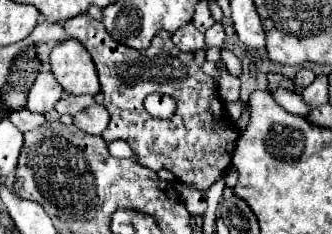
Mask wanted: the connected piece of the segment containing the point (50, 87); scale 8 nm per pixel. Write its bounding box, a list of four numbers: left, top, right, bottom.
[27,72,63,114]

